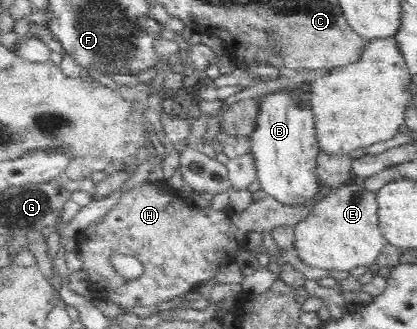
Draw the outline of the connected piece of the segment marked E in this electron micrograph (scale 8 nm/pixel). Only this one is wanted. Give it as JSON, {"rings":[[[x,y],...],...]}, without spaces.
{"rings":[[[354,180],[344,186],[327,189],[327,193],[313,205],[311,213],[293,227],[298,258],[307,266],[330,271],[350,272],[357,267],[369,267],[376,263],[377,257],[386,245],[386,240],[380,230],[378,209],[377,192],[363,187]]]}

